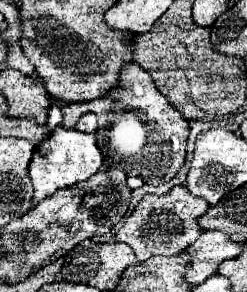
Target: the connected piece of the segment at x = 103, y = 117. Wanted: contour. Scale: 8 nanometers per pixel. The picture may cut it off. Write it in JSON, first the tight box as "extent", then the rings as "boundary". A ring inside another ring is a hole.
{"extent":[62,64,190,184],"boundary":[[[126,64],[126,66],[124,66],[124,68],[122,68],[122,80],[120,80],[120,86],[118,86],[118,88],[114,88],[114,92],[108,92],[108,94],[106,94],[106,96],[104,96],[104,98],[100,98],[100,100],[92,100],[92,102],[80,102],[80,104],[68,104],[68,106],[64,106],[64,110],[62,110],[62,114],[64,114],[64,120],[62,120],[62,126],[64,126],[64,128],[68,128],[68,130],[74,130],[74,128],[76,128],[76,122],[78,122],[78,118],[80,118],[80,116],[82,116],[82,114],[86,114],[86,112],[94,112],[94,114],[96,114],[96,116],[98,116],[98,124],[100,124],[100,128],[98,128],[98,132],[96,132],[96,138],[98,138],[98,144],[100,144],[100,150],[102,150],[102,152],[104,152],[104,156],[106,156],[106,158],[108,158],[108,162],[112,162],[112,164],[110,164],[110,166],[118,166],[118,168],[124,168],[124,170],[126,170],[126,174],[128,174],[128,176],[140,176],[140,178],[144,178],[144,182],[146,182],[146,184],[164,184],[164,182],[168,182],[168,180],[172,180],[172,178],[174,178],[174,176],[176,176],[176,174],[178,174],[178,170],[180,170],[180,168],[182,168],[182,166],[184,166],[184,160],[186,160],[186,140],[188,140],[188,134],[190,134],[190,126],[188,126],[188,120],[184,120],[184,118],[182,118],[182,114],[180,114],[180,112],[178,112],[178,110],[176,110],[176,108],[174,108],[174,106],[172,106],[172,104],[170,104],[170,100],[168,100],[168,98],[166,98],[166,96],[164,96],[164,94],[160,94],[160,90],[158,90],[158,88],[156,88],[156,84],[154,84],[154,80],[152,80],[152,76],[150,76],[150,74],[148,74],[148,72],[146,72],[146,70],[142,70],[142,68],[140,68],[140,66],[136,66],[136,64]],[[128,110],[132,110],[132,112],[136,112],[136,114],[138,114],[138,116],[140,116],[140,120],[142,120],[142,122],[154,122],[154,124],[158,124],[158,134],[156,134],[156,136],[154,136],[154,134],[146,134],[146,138],[144,138],[144,142],[142,142],[142,150],[140,150],[140,152],[130,152],[130,156],[110,156],[110,152],[108,152],[108,156],[106,156],[106,146],[108,146],[108,138],[104,138],[104,132],[106,132],[106,130],[108,130],[108,128],[110,128],[110,124],[112,124],[112,114],[118,114],[118,112],[128,112]]]}

